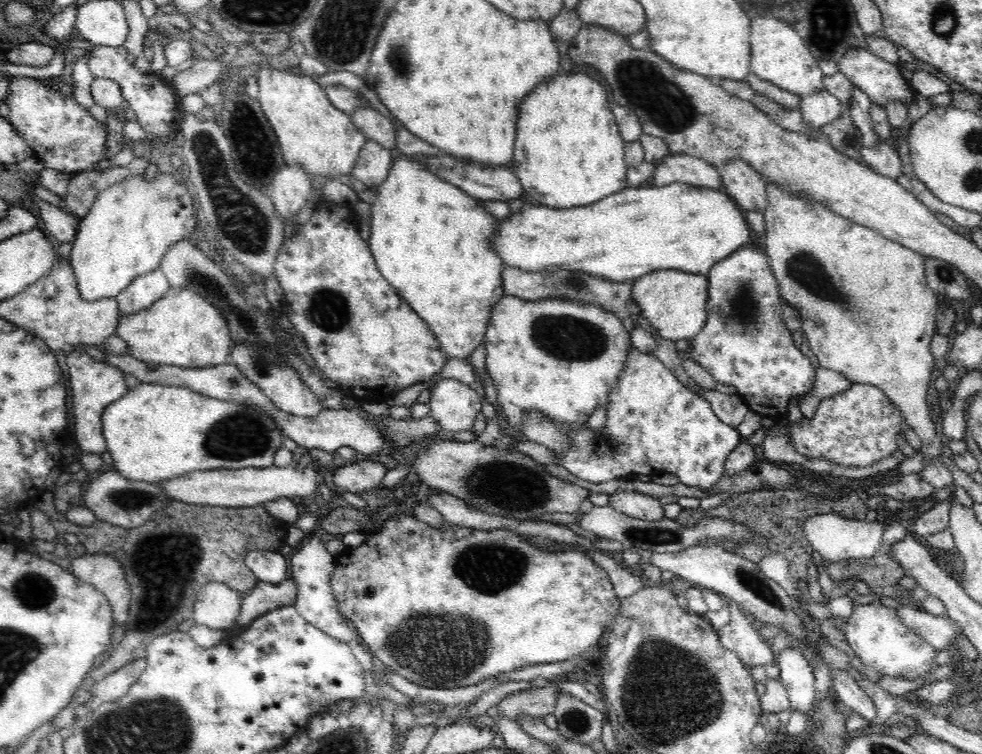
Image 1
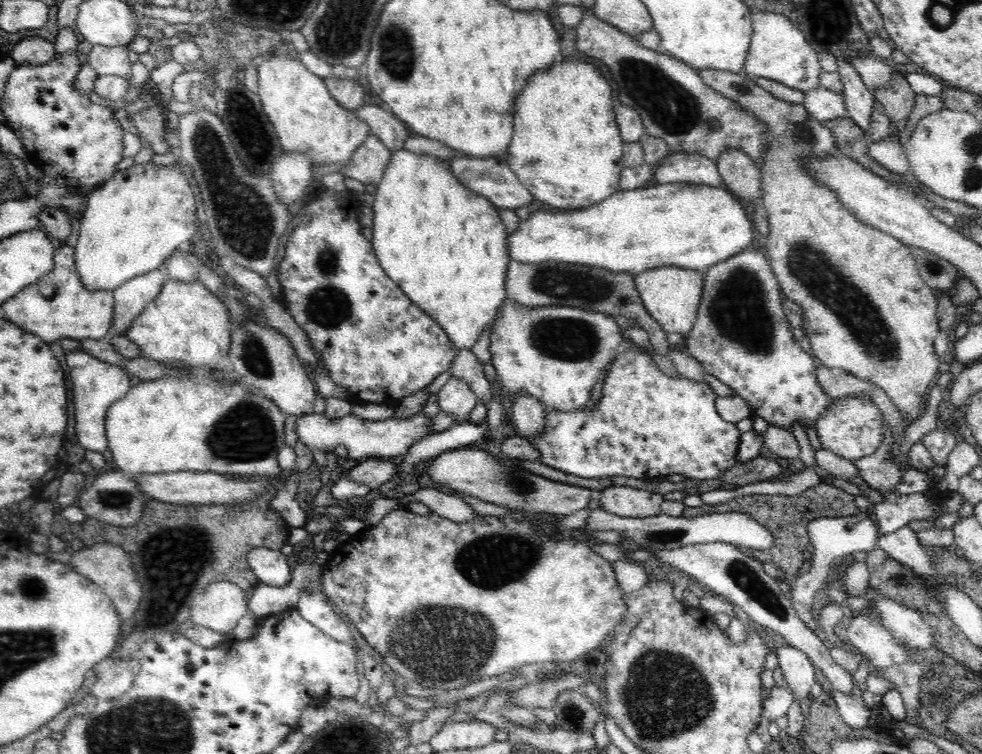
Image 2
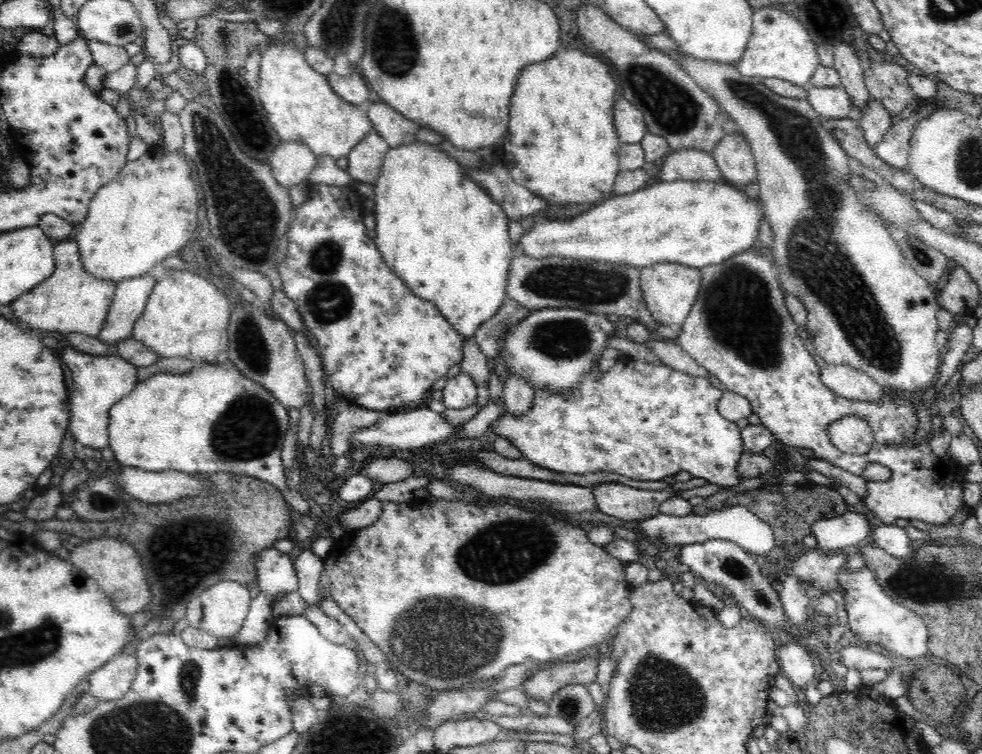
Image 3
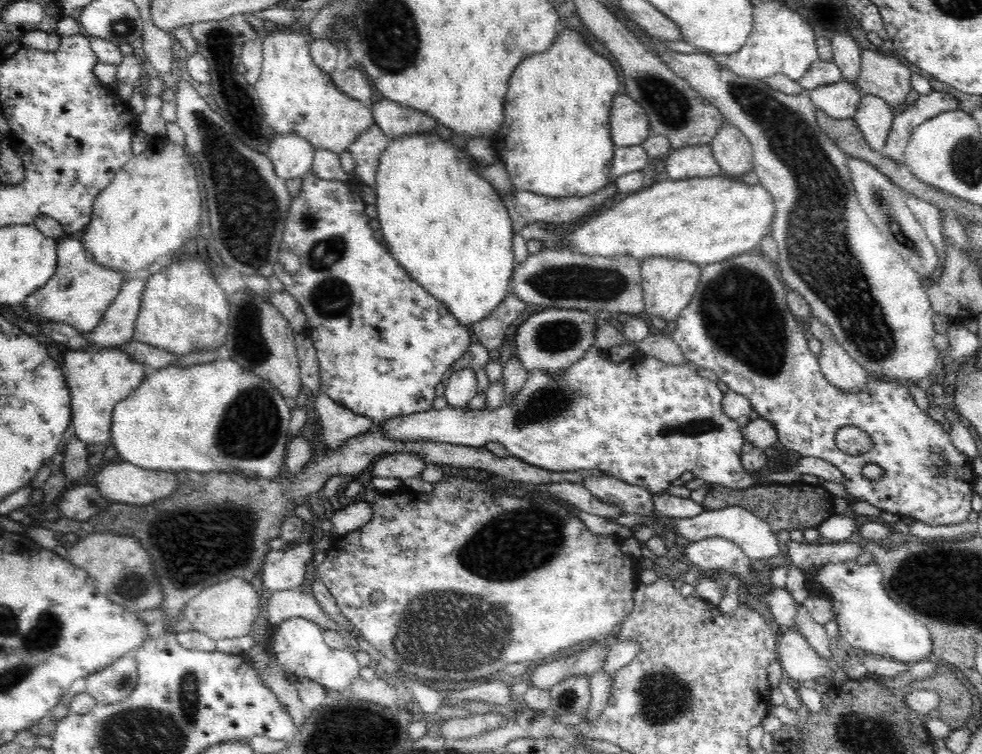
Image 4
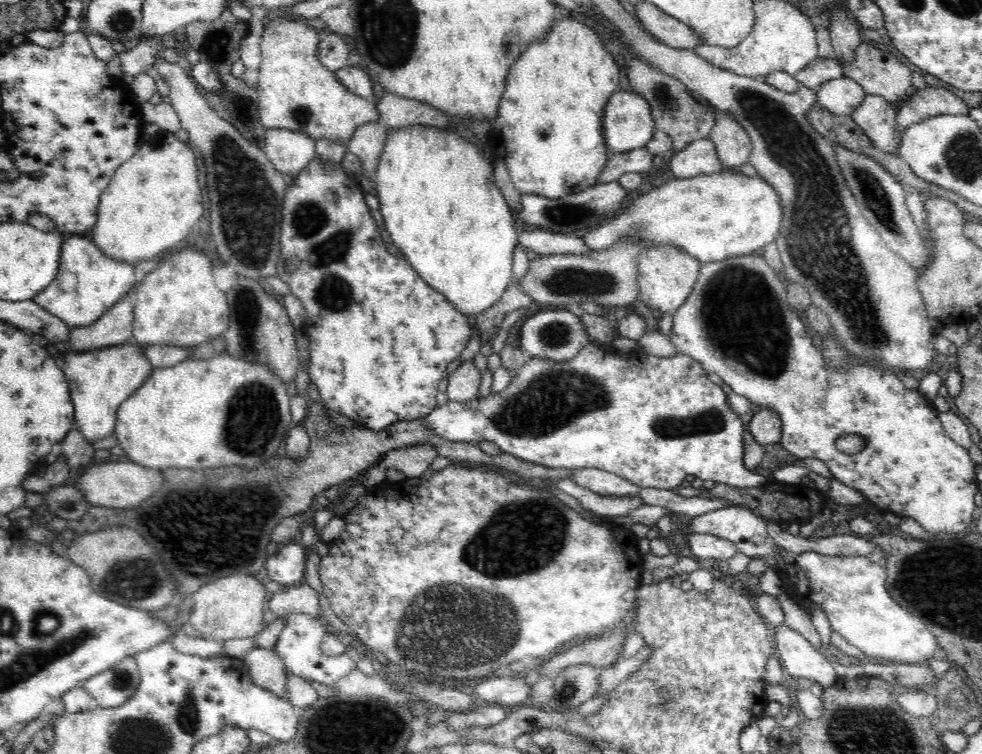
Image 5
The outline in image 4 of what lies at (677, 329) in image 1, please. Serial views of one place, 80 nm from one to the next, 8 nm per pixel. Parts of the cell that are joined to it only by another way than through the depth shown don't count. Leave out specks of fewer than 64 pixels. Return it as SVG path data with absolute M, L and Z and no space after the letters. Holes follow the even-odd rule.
M648 256L641 262L641 281L645 312L650 316L659 316L667 322L678 321L679 315L692 301L699 286L702 267L687 260Z

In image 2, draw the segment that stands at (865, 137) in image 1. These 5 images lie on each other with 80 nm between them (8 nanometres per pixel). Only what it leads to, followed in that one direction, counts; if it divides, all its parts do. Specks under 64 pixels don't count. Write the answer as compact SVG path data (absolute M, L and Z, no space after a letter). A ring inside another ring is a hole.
M846 59L838 60L838 70L840 78L844 83L844 99L847 114L857 124L867 136L870 136L870 116L874 108L876 96L872 95L856 69Z

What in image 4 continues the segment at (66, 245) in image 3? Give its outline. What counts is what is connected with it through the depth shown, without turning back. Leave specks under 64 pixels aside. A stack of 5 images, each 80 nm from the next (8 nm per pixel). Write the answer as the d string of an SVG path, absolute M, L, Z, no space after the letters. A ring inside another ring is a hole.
M75 236L61 238L57 244L57 269L52 278L32 292L24 302L28 315L48 323L62 323L74 327L78 332L92 332L98 327L107 309L113 304L114 298L120 294L122 284L130 276L128 272L118 272L109 268L102 268Z

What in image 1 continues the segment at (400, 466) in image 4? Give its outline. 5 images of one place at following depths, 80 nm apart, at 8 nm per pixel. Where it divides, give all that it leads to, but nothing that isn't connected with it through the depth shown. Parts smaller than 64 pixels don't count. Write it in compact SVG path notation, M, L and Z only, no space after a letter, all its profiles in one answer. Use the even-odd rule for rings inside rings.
M360 461L349 466L338 467L332 472L333 482L337 488L358 495L360 492L378 488L387 470L383 463Z

